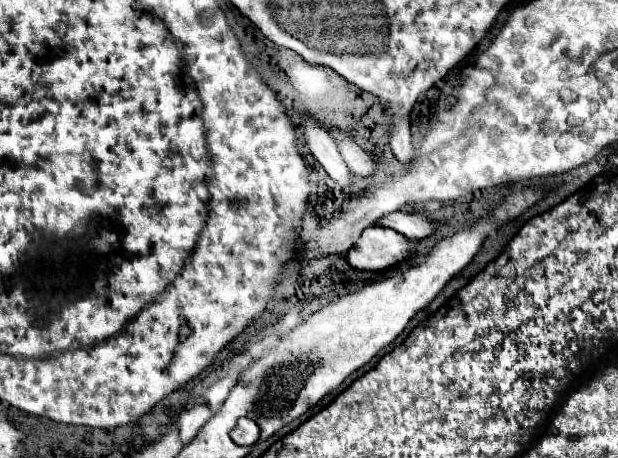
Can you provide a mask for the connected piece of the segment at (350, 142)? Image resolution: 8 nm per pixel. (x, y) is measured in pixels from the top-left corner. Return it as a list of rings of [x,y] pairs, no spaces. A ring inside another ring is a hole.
[[[350,136],[338,138],[336,144],[338,144],[338,152],[342,154],[342,158],[344,158],[344,162],[348,164],[348,168],[350,168],[352,174],[370,176],[370,174],[374,172],[374,162],[372,162],[372,158],[356,144],[354,138],[350,138]]]

